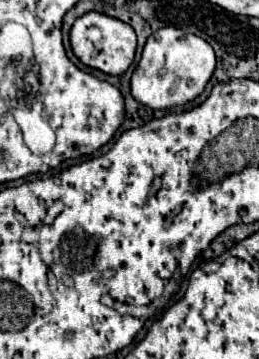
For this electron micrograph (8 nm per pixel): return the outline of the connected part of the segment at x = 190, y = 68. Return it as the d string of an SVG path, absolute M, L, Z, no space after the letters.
M167 26L147 38L141 60L131 76L131 96L153 110L169 110L195 100L215 72L215 52L199 36Z

